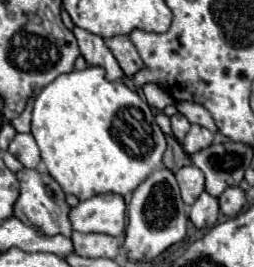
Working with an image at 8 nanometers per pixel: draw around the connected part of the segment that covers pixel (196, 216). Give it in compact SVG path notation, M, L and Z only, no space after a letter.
M207 191L193 203L191 207L191 221L195 227L213 227L219 219L219 199L209 195Z

